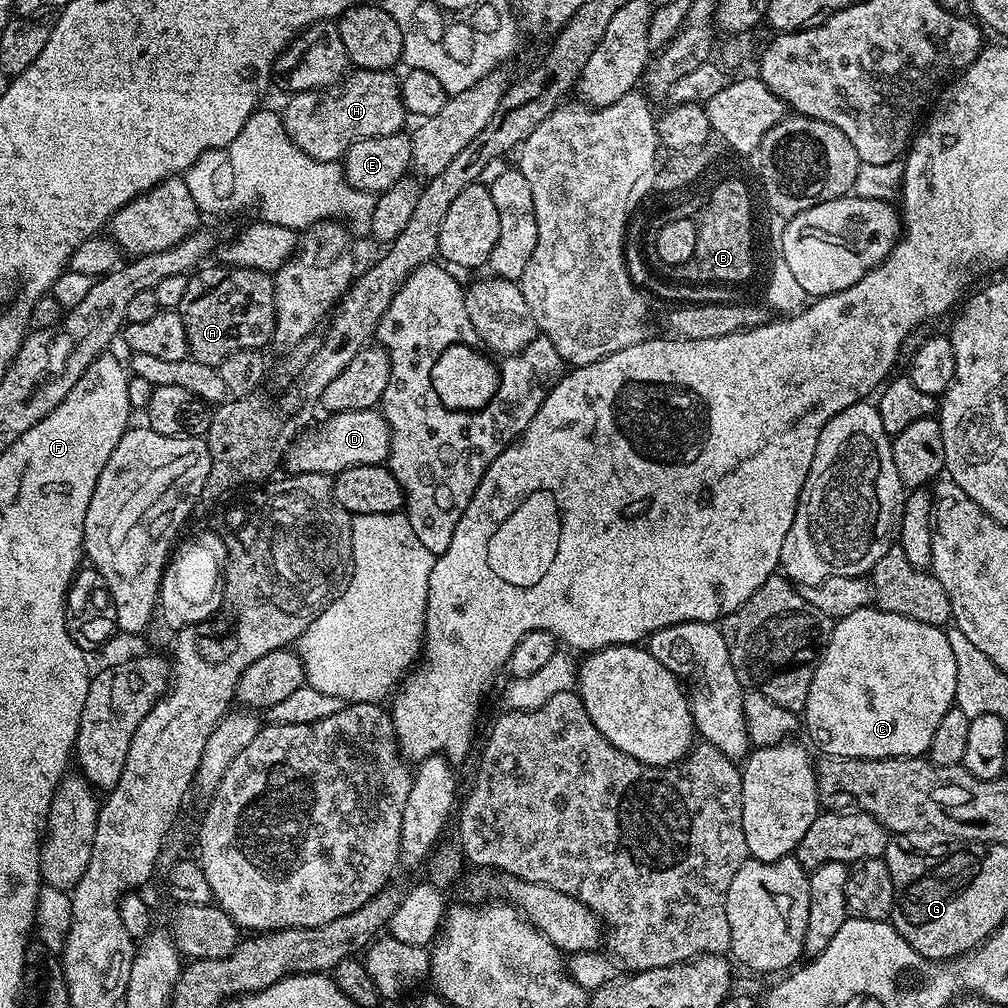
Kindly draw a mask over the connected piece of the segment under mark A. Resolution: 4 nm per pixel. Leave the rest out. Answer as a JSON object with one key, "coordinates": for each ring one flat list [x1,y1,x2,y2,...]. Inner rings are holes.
{"coordinates":[[201,267,188,276,186,295,183,296,178,311,182,318,182,326,186,326,191,359,214,368,235,352,263,349,263,344,267,345,272,339,276,311,274,310,274,286,269,273,259,272,253,268,208,267]]}

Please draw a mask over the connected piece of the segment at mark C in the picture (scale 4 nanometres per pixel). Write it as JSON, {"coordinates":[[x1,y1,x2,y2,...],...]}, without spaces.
{"coordinates":[[875,606,859,608,854,614,846,614,846,618,835,621,832,633,828,635,828,645,820,654,820,661,816,663,814,678,810,682,810,690,806,698,806,706,802,713,802,724,808,727,812,740,821,749,821,753,829,756,845,756,859,760,888,760,891,756,919,756,923,757,930,746,930,738,934,738,934,730,938,730,938,722,954,707,955,679,957,667,954,664,953,651,947,642,947,634,943,627,926,622,918,622,914,618,906,618,902,614,887,612]]}

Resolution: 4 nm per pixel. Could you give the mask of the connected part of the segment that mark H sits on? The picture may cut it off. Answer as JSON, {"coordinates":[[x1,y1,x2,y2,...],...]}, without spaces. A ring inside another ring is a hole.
{"coordinates":[[356,68,349,71,348,75,339,84,314,92,291,93,282,107,282,119,286,134,310,158,315,160,339,161,348,147,365,136,394,136,401,131,400,128,406,121,404,103,402,102,401,81,392,77,391,71,368,70]]}

